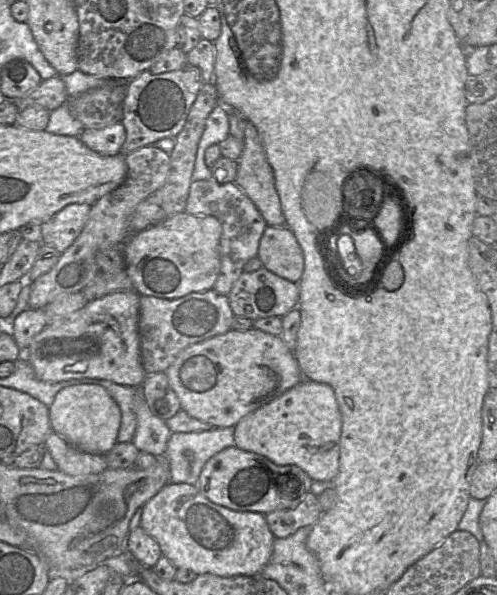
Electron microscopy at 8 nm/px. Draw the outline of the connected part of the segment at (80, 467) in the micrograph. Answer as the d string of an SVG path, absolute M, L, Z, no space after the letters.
M54 431L49 433L43 446L50 452L58 470L67 475L95 474L108 468L105 455L78 450Z

